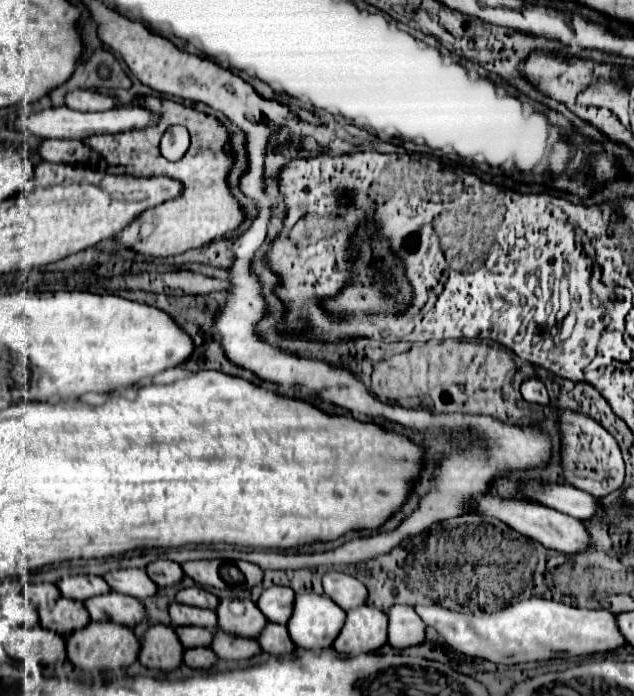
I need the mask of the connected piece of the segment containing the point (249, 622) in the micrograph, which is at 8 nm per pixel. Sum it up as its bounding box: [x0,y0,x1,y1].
[216,598,268,638]

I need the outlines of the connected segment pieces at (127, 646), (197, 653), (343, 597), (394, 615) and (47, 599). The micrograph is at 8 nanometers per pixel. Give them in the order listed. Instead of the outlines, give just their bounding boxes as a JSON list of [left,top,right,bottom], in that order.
[[66,622,140,670],[184,648,218,670],[322,572,368,610],[388,606,424,648],[26,584,60,606]]

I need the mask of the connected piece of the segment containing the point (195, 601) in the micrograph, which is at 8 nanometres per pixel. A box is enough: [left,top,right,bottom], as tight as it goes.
[176,588,218,610]

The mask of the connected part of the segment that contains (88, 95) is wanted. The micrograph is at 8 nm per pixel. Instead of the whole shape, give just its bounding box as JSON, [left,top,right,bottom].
[66,90,116,112]

